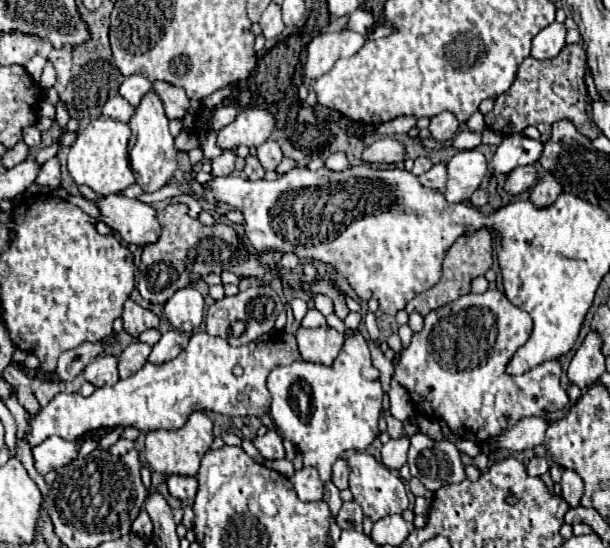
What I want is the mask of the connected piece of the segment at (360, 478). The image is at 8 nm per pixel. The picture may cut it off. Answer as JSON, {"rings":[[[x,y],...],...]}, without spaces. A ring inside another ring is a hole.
{"rings":[[[357,451],[347,459],[347,465],[349,465],[349,471],[351,471],[349,473],[349,491],[353,493],[353,499],[363,507],[365,517],[369,517],[373,523],[377,523],[383,517],[403,513],[409,507],[405,485],[403,485],[399,473],[387,469],[373,455]]]}

